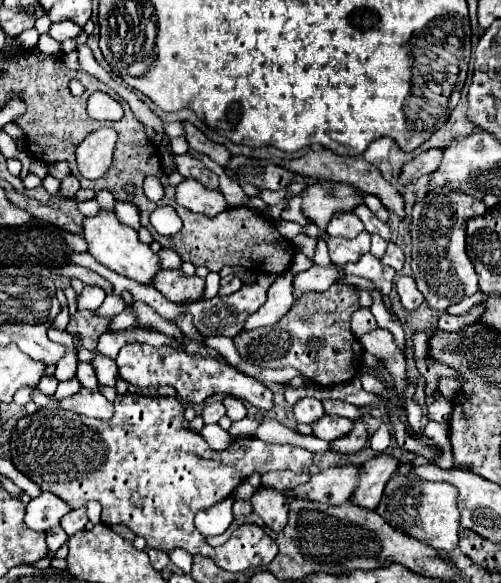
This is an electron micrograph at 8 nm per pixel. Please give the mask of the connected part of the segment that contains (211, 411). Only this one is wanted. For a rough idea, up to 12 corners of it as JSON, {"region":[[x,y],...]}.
{"region":[[220,400],[208,402],[202,410],[204,424],[216,424],[224,416]]}

